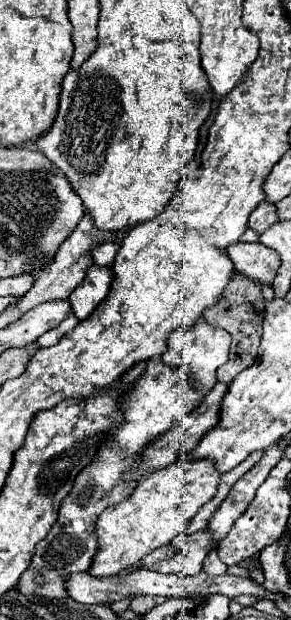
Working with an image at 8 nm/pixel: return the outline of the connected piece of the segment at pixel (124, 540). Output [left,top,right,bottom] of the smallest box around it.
[88,461,220,577]

